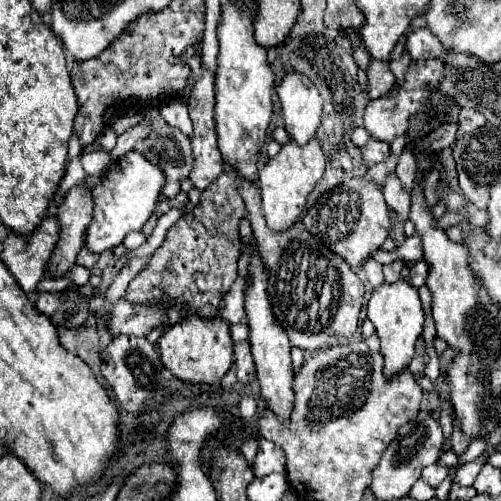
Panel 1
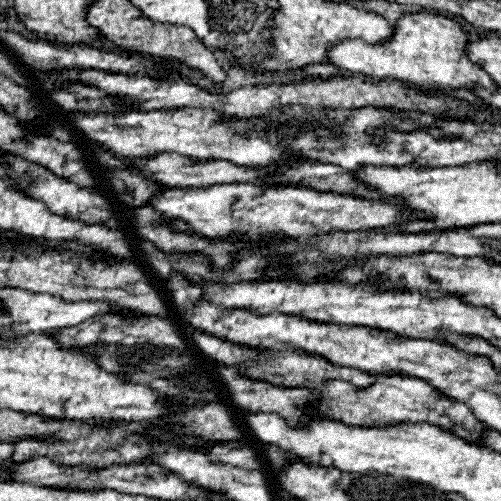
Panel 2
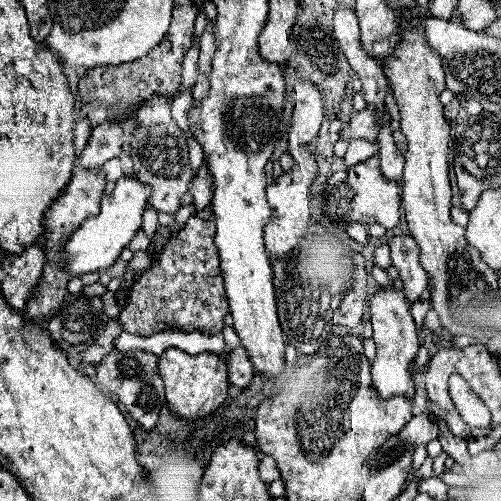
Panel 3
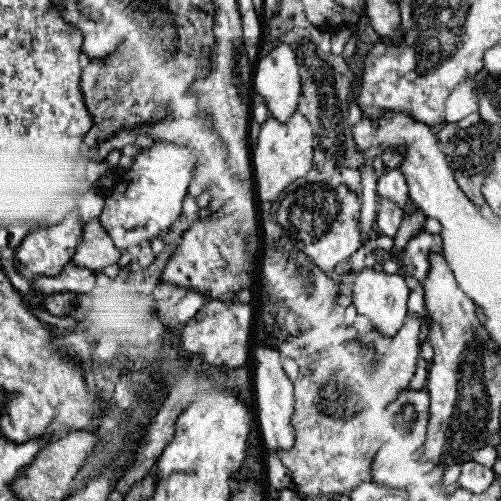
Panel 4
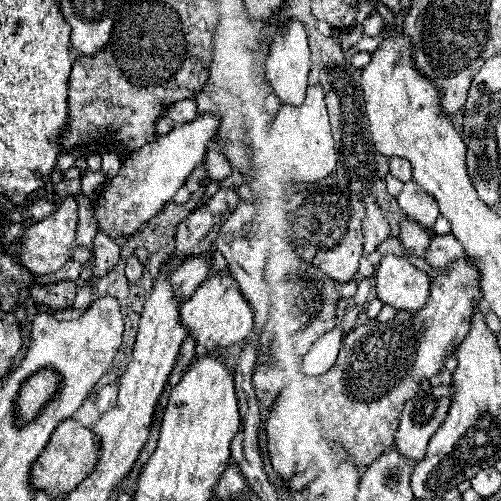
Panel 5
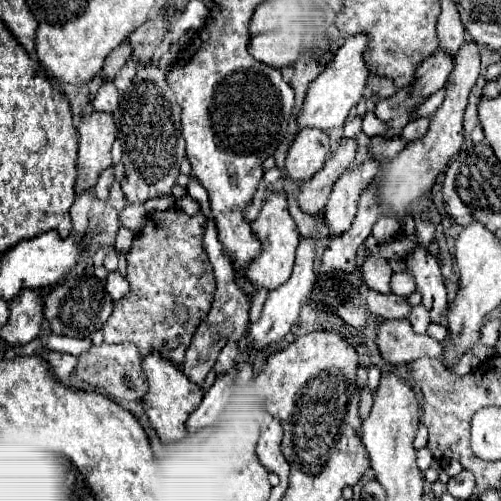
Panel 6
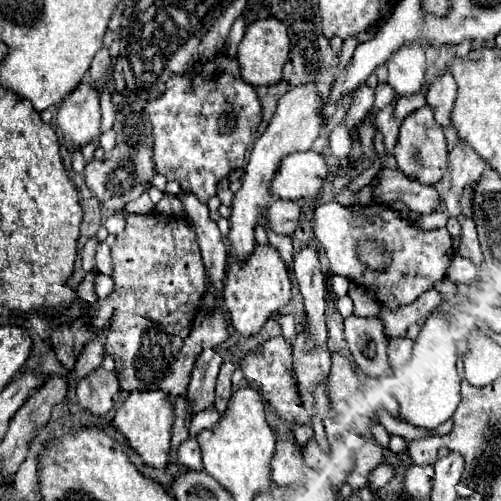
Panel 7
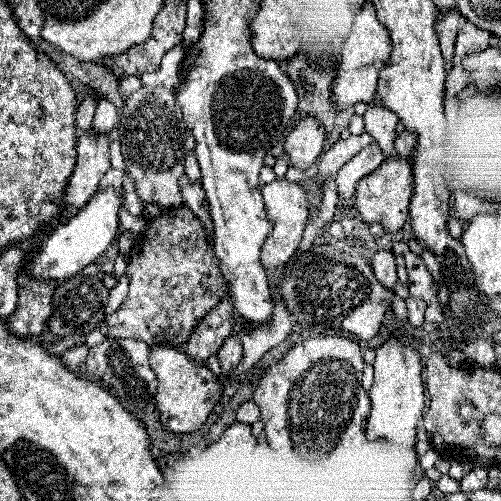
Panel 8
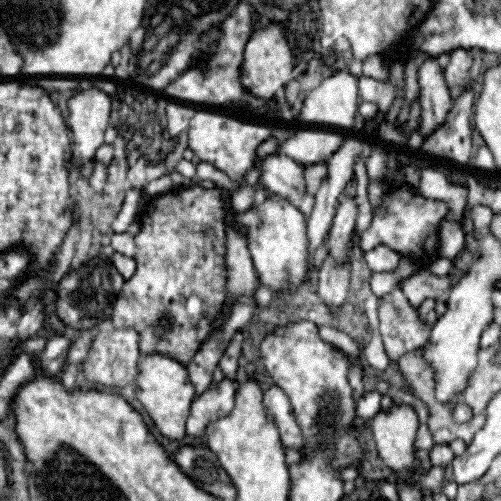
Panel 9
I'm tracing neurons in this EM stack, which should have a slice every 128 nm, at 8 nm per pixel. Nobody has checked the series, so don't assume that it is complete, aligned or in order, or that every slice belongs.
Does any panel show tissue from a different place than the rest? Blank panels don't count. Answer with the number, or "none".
2

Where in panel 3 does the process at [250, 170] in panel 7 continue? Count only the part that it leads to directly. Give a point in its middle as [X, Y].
[379, 25]

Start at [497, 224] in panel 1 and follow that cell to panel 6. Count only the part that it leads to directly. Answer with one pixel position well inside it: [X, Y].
[484, 277]

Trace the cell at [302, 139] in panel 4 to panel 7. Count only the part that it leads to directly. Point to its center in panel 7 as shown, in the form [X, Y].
[254, 291]

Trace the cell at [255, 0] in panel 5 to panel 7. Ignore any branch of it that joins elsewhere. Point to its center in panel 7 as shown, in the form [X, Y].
[266, 47]

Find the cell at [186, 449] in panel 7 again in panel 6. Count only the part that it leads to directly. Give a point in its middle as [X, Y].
[215, 401]

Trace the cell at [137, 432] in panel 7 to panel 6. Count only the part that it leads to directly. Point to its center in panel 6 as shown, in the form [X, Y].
[171, 397]

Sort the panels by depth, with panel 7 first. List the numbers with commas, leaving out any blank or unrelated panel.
7, 9, 6, 8, 3, 1, 4, 5

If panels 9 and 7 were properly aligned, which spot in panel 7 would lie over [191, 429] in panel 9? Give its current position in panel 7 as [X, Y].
[186, 451]

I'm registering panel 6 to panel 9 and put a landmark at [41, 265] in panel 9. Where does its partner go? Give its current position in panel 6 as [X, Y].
[49, 265]

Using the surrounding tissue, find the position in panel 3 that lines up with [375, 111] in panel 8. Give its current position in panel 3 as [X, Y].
[373, 100]

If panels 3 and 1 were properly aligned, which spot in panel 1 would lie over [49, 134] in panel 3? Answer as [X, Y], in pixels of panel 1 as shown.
[47, 123]

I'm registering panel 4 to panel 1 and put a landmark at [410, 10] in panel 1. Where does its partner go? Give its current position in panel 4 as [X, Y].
[393, 4]

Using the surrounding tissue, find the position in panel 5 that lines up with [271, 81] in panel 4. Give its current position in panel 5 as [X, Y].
[285, 82]

